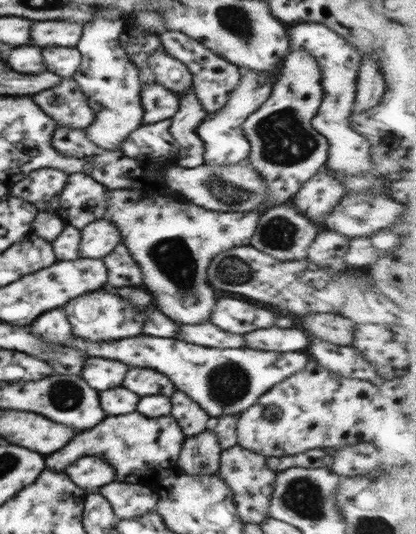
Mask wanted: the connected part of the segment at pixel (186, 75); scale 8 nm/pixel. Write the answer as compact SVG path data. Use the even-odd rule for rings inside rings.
M161 47L151 54L148 61L149 67L154 72L155 81L166 86L166 89L170 89L178 97L192 86L192 74L186 65L171 57Z

